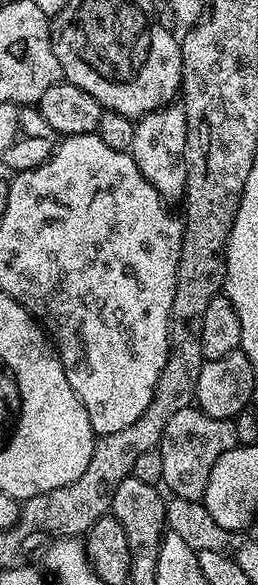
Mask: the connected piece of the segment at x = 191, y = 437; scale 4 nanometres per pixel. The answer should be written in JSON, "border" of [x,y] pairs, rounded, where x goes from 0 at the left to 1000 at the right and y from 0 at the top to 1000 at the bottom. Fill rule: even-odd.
{"border":[[[756,694],[694,701],[643,723],[609,768],[628,783],[636,832],[643,829],[674,850],[775,856],[802,836],[810,810],[841,783],[919,761],[907,720],[822,715]]]}

